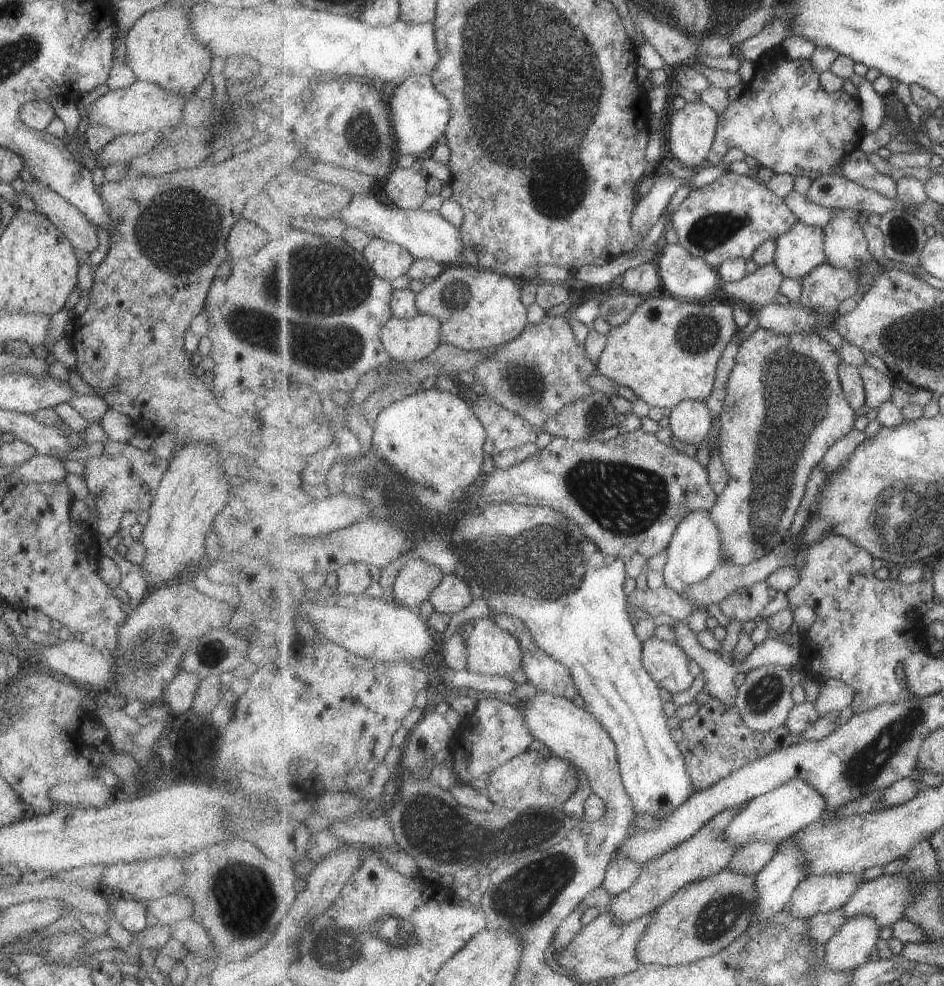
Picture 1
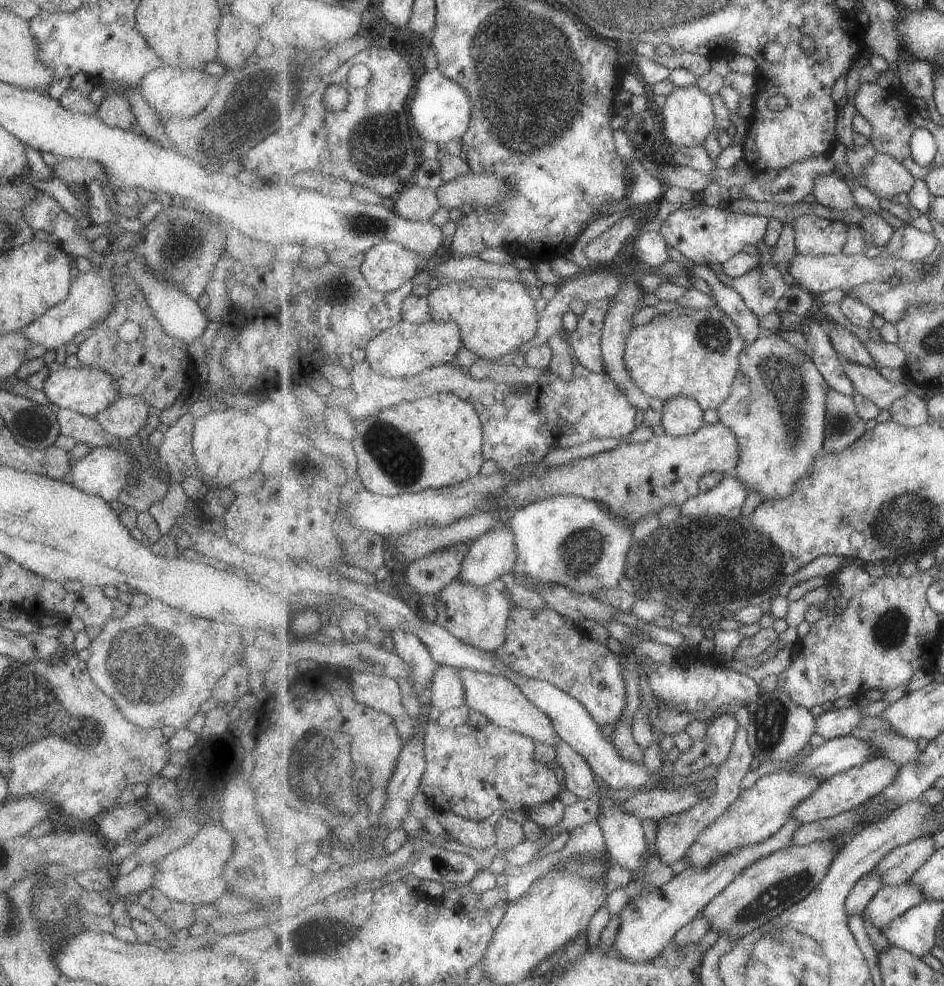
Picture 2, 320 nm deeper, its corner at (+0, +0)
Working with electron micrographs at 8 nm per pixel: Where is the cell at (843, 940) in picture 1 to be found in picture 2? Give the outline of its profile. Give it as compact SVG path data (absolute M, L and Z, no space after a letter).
M915 883L884 886L867 905L865 918L880 931L911 907L920 905L928 898Z

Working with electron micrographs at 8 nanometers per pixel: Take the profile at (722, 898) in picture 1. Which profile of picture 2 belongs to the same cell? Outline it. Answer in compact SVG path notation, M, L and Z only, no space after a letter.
M815 841L806 845L791 844L755 862L703 910L710 920L710 929L719 930L719 936L741 938L775 920L822 884L839 853L840 846L835 841Z

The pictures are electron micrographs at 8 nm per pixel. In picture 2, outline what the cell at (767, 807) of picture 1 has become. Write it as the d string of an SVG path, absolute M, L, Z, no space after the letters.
M875 756L861 766L854 766L849 770L837 773L823 781L822 785L810 797L807 797L801 805L797 805L792 817L798 818L803 823L812 823L857 809L874 796L882 793L888 786L893 785L901 768L902 765L885 756Z

